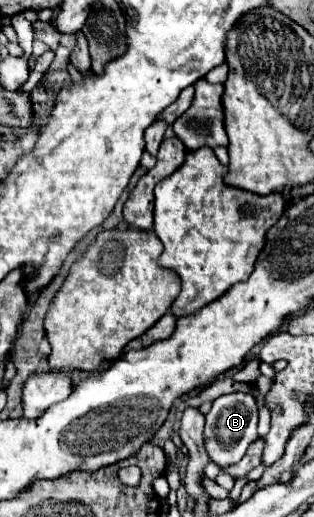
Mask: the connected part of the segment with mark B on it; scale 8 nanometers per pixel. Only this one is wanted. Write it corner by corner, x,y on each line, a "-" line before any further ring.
245,392
225,394
213,402
213,408
205,416
205,450
211,462
223,468
223,466
233,466
235,462
239,462
239,458
243,458
243,454
247,452
247,446
251,446
251,442
259,438
257,412
259,410
257,410
255,398

